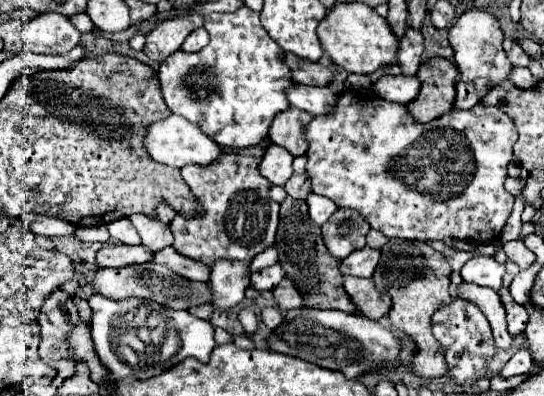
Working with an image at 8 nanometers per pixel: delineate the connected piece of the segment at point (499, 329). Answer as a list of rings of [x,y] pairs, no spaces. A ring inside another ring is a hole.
[[[462,281],[456,289],[456,295],[464,301],[474,303],[488,319],[490,327],[492,327],[492,335],[494,335],[494,343],[500,349],[508,349],[512,345],[512,335],[506,329],[506,313],[502,307],[502,301],[498,297],[498,293],[490,287],[478,287],[472,283]]]

